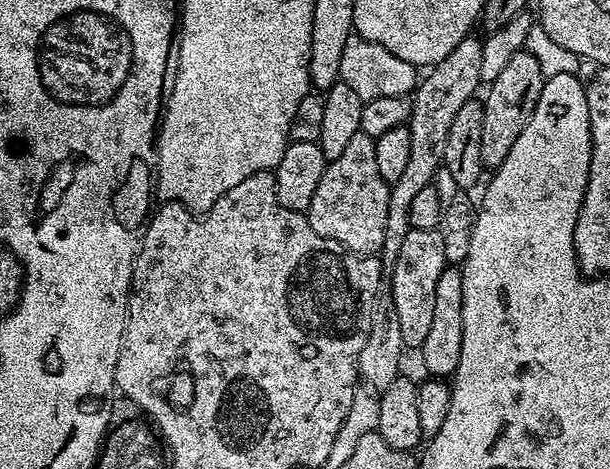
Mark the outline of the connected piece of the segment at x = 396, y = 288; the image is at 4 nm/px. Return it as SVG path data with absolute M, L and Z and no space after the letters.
M410 229L387 277L388 291L393 296L395 311L399 311L399 327L403 331L406 350L420 350L431 331L431 315L435 315L435 286L439 284L439 275L443 275L446 268L441 230Z

